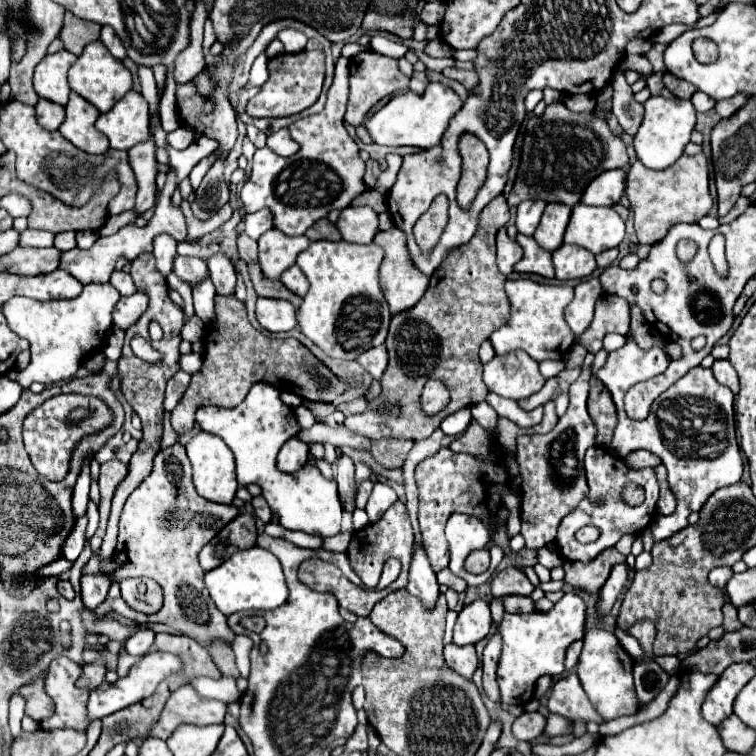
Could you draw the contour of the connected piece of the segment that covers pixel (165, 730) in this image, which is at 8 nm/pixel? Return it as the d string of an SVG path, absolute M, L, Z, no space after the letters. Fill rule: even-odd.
M181 686L171 694L165 704L165 710L155 724L155 736L167 740L169 734L181 724L195 724L195 726L209 726L209 724L223 724L227 714L227 704L219 700L203 700L193 690L193 686Z

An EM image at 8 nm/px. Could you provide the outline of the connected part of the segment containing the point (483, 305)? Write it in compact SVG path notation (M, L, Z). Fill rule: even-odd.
M491 200L479 216L475 236L467 244L453 248L453 252L447 254L441 266L433 272L431 284L417 306L391 318L391 328L385 342L389 350L389 366L381 378L383 390L379 400L369 402L369 410L345 420L349 430L371 440L423 440L431 436L435 428L439 428L441 418L485 400L489 390L481 378L483 364L479 360L479 346L509 320L509 300L503 290L507 278L497 270L495 262L495 234L507 224L507 220L507 202ZM429 328L435 334L429 334ZM431 378L449 386L451 402L443 412L427 418L419 408L419 394L423 384ZM385 406L399 406L399 412L385 410Z

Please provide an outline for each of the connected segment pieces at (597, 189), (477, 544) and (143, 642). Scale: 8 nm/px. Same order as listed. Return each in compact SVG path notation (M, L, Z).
M607 170L599 174L581 196L581 202L587 206L613 206L625 192L623 184L625 172L623 170Z
M453 514L447 522L445 534L451 550L449 570L459 578L463 578L469 586L481 586L483 582L487 582L503 558L503 550L499 546L491 548L491 566L483 574L465 572L463 562L473 550L479 550L491 542L489 526L485 526L485 522L481 522L471 514Z
M145 628L145 630L135 632L135 634L125 642L125 650L127 650L129 654L141 656L141 654L147 654L147 652L149 652L149 648L153 646L153 642L155 642L155 632L149 630L149 628Z

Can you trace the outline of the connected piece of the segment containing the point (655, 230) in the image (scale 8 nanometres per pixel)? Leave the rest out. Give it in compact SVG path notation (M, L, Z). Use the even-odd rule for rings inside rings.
M705 154L681 156L665 170L649 170L639 160L631 164L627 176L627 198L635 216L635 234L639 244L655 244L671 230L671 226L699 222L711 210L714 200L709 191L709 160Z

